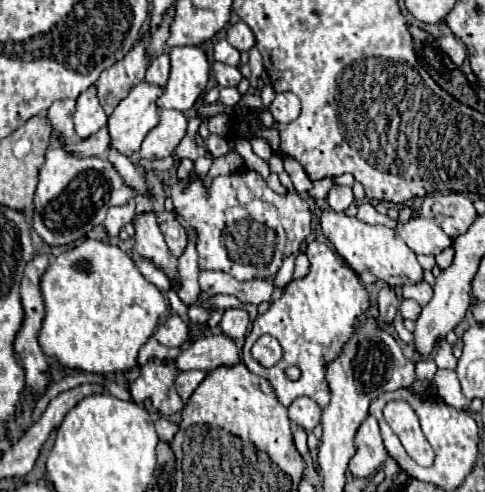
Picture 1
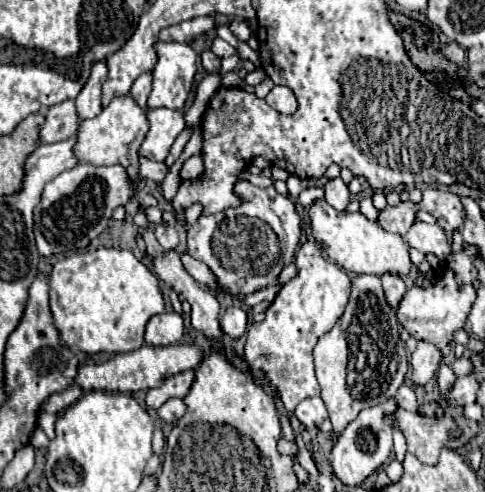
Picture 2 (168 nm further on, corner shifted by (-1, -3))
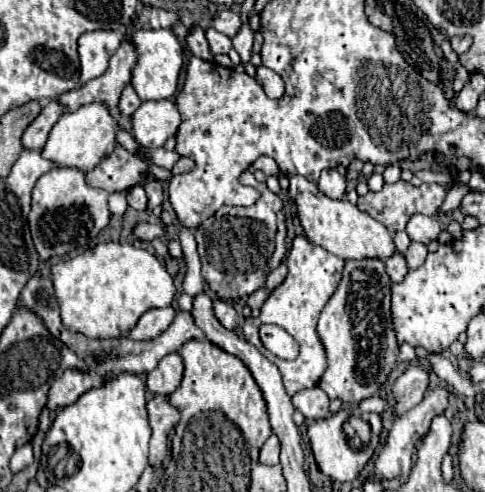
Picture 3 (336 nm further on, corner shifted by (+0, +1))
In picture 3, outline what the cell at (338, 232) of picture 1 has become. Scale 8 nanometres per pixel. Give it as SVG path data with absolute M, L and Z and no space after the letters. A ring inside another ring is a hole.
M303 176L289 178L289 194L299 206L299 222L307 234L307 238L315 244L325 248L327 252L339 256L341 260L363 260L363 258L379 258L387 260L391 254L397 252L393 234L379 222L375 222L369 214L363 214L355 204L349 200L331 200L327 198L315 182L309 182Z

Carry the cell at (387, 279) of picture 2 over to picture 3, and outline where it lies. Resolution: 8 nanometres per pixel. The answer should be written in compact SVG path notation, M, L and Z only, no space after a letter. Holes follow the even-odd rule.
M395 252L391 258L385 260L385 268L387 268L387 274L389 274L389 278L391 278L393 284L401 282L405 278L405 274L409 272L407 262L405 262L403 254L399 254L399 252Z

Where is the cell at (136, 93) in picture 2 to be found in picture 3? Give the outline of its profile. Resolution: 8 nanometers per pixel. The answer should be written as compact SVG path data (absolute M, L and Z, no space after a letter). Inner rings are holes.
M127 84L123 88L123 94L121 94L121 100L119 100L119 110L123 116L131 116L137 108L141 106L141 98L135 94L135 88L131 84Z

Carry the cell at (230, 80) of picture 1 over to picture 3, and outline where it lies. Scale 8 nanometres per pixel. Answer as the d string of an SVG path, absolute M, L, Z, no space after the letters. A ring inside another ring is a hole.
M197 26L197 28L193 28L191 32L189 32L189 36L187 36L187 44L189 44L189 48L191 48L191 52L197 56L197 58L201 58L201 60L213 60L213 54L211 54L211 50L209 50L209 44L207 44L207 38L205 38L205 32Z

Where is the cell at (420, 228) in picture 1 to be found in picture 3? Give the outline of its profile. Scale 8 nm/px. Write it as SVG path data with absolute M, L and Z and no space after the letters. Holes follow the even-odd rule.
M413 214L411 220L407 222L407 234L413 242L429 244L439 238L441 234L441 224L435 216L425 216L425 214Z

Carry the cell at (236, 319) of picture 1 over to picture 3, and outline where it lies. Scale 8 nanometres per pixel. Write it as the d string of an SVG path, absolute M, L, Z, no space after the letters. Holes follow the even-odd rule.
M215 300L213 306L215 306L215 314L217 314L219 322L221 322L227 330L235 330L239 316L237 316L233 304L229 304L229 302L225 302L225 300Z

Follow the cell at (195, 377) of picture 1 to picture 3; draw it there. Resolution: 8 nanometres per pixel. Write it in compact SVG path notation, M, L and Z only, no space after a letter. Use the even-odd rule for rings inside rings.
M173 352L167 354L153 372L147 374L147 390L153 394L173 394L183 378L183 358L181 354Z

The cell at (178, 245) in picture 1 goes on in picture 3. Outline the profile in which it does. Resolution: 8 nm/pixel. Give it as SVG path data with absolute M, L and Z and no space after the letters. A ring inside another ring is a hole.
M145 222L145 224L137 224L135 230L133 230L133 234L139 240L149 242L153 238L165 238L165 228L161 224L149 224L149 222Z

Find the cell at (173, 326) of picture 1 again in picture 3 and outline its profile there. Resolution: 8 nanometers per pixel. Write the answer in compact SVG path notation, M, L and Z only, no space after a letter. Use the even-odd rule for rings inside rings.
M171 306L147 310L141 316L141 320L137 322L137 326L129 332L129 338L133 338L133 340L153 340L159 334L163 334L171 326L173 320L175 320L175 310Z

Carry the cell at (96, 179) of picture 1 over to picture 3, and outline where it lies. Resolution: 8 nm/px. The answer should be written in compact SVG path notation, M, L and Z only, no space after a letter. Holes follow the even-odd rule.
M53 168L43 174L33 188L29 214L29 230L41 260L63 256L73 250L83 250L109 224L109 194L87 184L85 172L79 168Z

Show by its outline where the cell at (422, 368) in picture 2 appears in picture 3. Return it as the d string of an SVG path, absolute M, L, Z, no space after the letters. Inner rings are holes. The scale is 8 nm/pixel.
M411 364L395 382L393 410L397 416L417 406L423 400L425 390L429 388L429 368L423 364Z

